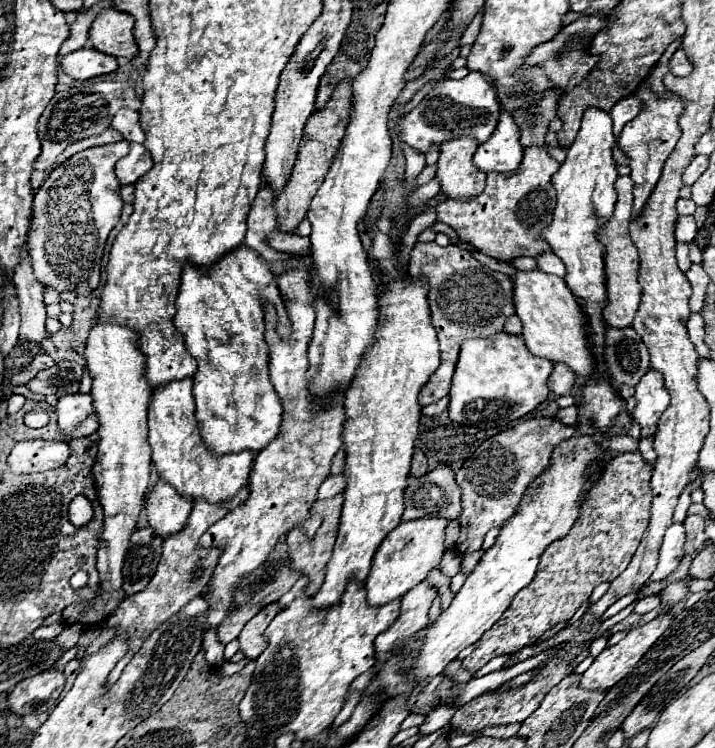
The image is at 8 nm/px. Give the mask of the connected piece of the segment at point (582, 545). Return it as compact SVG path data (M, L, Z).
M619 453L603 471L601 479L597 481L597 485L585 495L583 507L581 507L581 517L579 521L573 525L573 529L569 531L567 537L563 537L561 541L555 541L555 545L549 545L549 549L541 555L541 563L537 569L535 579L521 589L515 595L515 601L511 603L511 607L499 617L499 621L481 637L477 649L463 659L463 667L469 669L471 673L477 673L485 663L489 663L493 657L499 655L511 655L519 649L523 649L525 645L531 645L535 641L539 641L543 637L545 631L549 631L553 625L567 621L573 617L573 613L581 607L583 601L589 599L589 595L593 593L593 589L603 583L603 581L613 581L617 575L621 575L627 565L631 563L641 535L645 533L649 519L651 519L651 467L647 463L643 463L641 453Z

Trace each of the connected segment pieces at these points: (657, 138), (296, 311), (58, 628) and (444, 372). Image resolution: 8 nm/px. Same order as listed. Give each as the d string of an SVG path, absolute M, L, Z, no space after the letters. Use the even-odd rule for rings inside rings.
M639 87L639 91L635 93L637 99L643 101L643 111L631 121L625 125L621 137L619 137L619 147L623 149L623 153L631 159L629 161L629 167L631 167L631 181L633 181L633 197L635 197L635 205L633 205L633 217L637 217L643 209L643 205L647 203L651 191L655 189L659 177L661 177L661 169L667 161L667 157L671 155L671 151L675 149L675 143L679 139L679 125L677 125L677 117L683 109L681 105L681 99L673 93L665 93L665 97L655 97L649 87Z
M311 251L307 253L291 253L293 257L303 261L303 269L287 269L279 275L279 289L283 297L287 297L287 313L291 321L291 335L289 339L283 339L277 333L277 311L275 307L263 305L265 307L265 339L269 341L271 349L271 361L269 361L269 371L271 371L271 381L283 401L283 423L277 433L277 437L257 455L251 477L249 477L249 499L229 511L223 519L219 519L205 535L201 537L203 547L223 547L223 555L219 559L219 565L209 581L209 591L203 593L205 599L209 601L209 617L205 623L205 629L217 627L233 607L233 589L245 573L251 573L257 569L267 555L273 551L277 545L279 537L293 527L303 527L307 537L313 537L313 533L321 525L319 515L311 515L311 505L317 499L317 489L319 485L329 477L331 473L331 461L339 447L343 445L341 433L343 425L347 421L345 417L345 407L343 401L345 397L337 395L325 409L313 407L313 397L307 385L307 347L313 335L315 327L315 293L311 289L311 269L313 269L313 259Z
M62 622L55 623L49 626L40 626L33 632L35 639L42 641L50 641L59 635L65 628L65 624Z
M437 243L415 245L415 249L411 251L409 275L425 277L429 283L431 319L441 343L441 367L429 379L425 391L419 393L419 403L431 405L449 395L461 343L471 337L489 337L497 331L503 331L505 319L515 313L513 283L505 273L493 271L479 263L469 251L457 245L439 247Z

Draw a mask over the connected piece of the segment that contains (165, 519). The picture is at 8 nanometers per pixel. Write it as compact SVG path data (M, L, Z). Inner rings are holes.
M157 481L153 491L147 497L147 515L149 525L157 531L159 537L169 537L183 529L193 507L191 497L183 497L167 481Z

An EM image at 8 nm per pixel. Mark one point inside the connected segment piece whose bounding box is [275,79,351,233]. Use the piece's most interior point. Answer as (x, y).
(323, 132)

